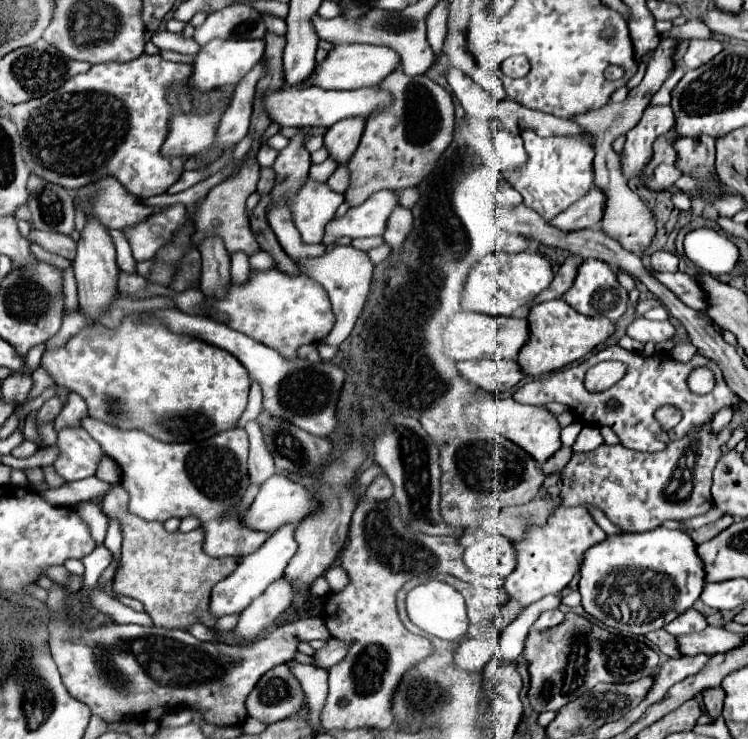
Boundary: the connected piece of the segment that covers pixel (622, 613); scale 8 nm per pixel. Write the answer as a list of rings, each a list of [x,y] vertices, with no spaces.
[[[656,527],[644,533],[606,537],[586,551],[580,571],[582,607],[604,625],[644,635],[662,629],[694,605],[706,585],[704,561],[684,531]]]

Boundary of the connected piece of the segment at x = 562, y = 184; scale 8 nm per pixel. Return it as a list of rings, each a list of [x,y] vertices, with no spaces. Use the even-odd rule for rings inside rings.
[[[522,131],[524,147],[530,155],[522,171],[506,173],[506,179],[522,193],[524,205],[534,209],[544,221],[550,221],[558,211],[564,211],[574,201],[578,201],[586,191],[590,191],[594,173],[594,149],[584,135],[566,135],[566,137],[538,137],[534,131]]]

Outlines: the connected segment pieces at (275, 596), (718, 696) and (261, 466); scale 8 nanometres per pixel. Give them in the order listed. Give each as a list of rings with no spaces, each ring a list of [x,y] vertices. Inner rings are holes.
[[[286,577],[276,579],[258,599],[254,599],[254,603],[250,603],[250,607],[246,607],[246,611],[240,613],[236,633],[246,641],[256,639],[292,605],[294,595],[294,587]]]
[[[710,687],[710,689],[702,691],[702,701],[704,701],[706,713],[712,719],[716,719],[722,711],[722,705],[724,705],[724,689],[722,687]]]
[[[256,419],[246,423],[246,433],[248,433],[248,437],[250,437],[250,457],[248,457],[250,481],[260,485],[260,483],[264,483],[270,475],[276,473],[274,459],[272,459],[270,451],[266,449],[260,423],[258,423]]]

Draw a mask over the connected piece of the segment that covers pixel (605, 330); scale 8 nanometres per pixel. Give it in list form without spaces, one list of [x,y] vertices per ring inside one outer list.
[[[564,299],[546,301],[546,303],[540,303],[538,307],[532,307],[528,315],[528,323],[532,333],[526,347],[522,347],[520,351],[518,363],[522,365],[526,375],[532,375],[532,377],[558,371],[578,361],[580,357],[590,353],[594,347],[604,343],[616,331],[616,325],[610,319],[582,315],[576,309],[572,309]]]

